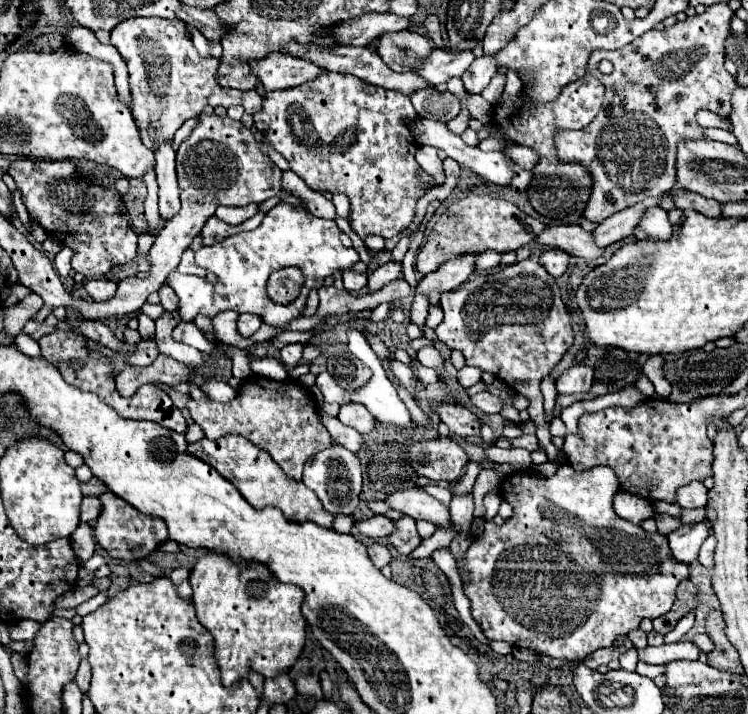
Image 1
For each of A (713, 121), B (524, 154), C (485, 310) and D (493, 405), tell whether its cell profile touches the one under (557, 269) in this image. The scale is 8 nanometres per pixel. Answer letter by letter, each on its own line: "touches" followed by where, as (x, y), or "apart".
A: apart
B: apart
C: touches (545, 268)
D: apart

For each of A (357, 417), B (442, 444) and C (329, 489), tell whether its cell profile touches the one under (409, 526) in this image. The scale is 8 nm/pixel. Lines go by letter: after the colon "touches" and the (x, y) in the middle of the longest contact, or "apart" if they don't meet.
A: apart
B: apart
C: apart

